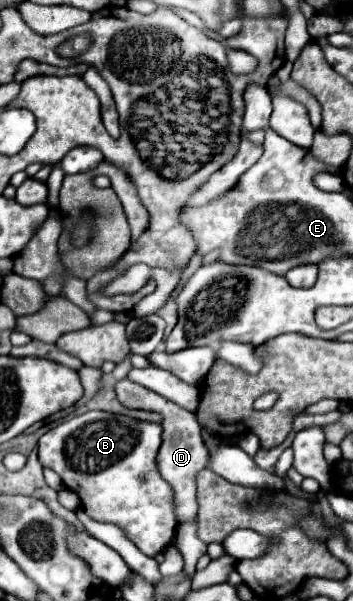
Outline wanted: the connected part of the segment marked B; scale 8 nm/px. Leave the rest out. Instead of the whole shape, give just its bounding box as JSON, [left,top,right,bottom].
[39,410,179,556]

